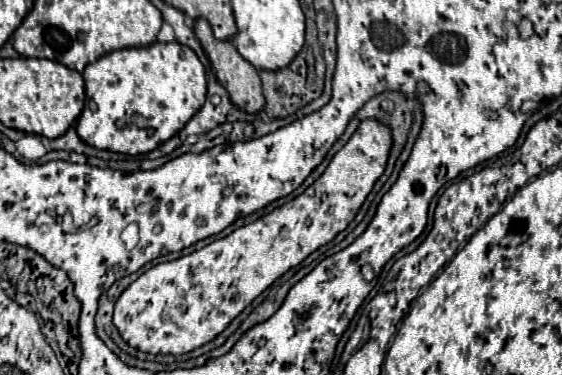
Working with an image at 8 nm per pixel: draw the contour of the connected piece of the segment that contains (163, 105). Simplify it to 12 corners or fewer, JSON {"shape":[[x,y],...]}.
{"shape":[[177,42],[87,64],[77,134],[145,154],[203,106],[205,68]]}

